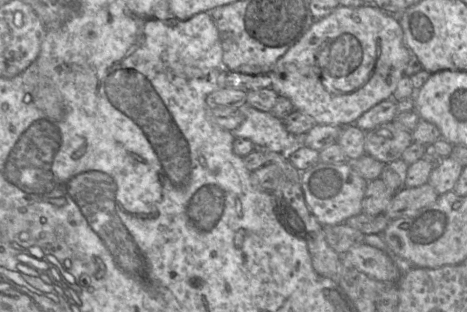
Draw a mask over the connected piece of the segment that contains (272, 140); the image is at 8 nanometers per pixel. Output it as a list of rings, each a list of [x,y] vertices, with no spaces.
[[[248,104],[238,107],[244,114],[243,122],[231,131],[236,138],[252,141],[257,150],[270,150],[289,153],[295,147],[302,146],[303,136],[288,132],[282,120],[270,112],[260,111]]]

